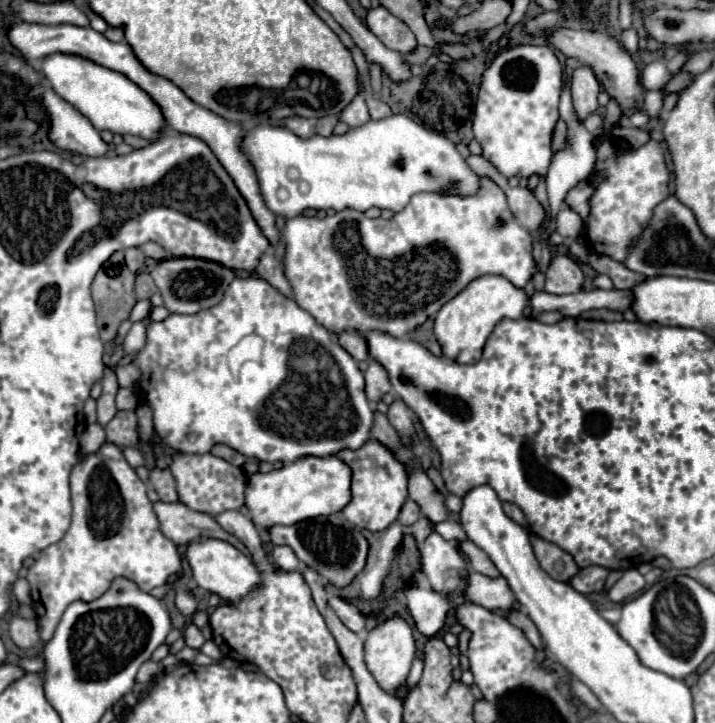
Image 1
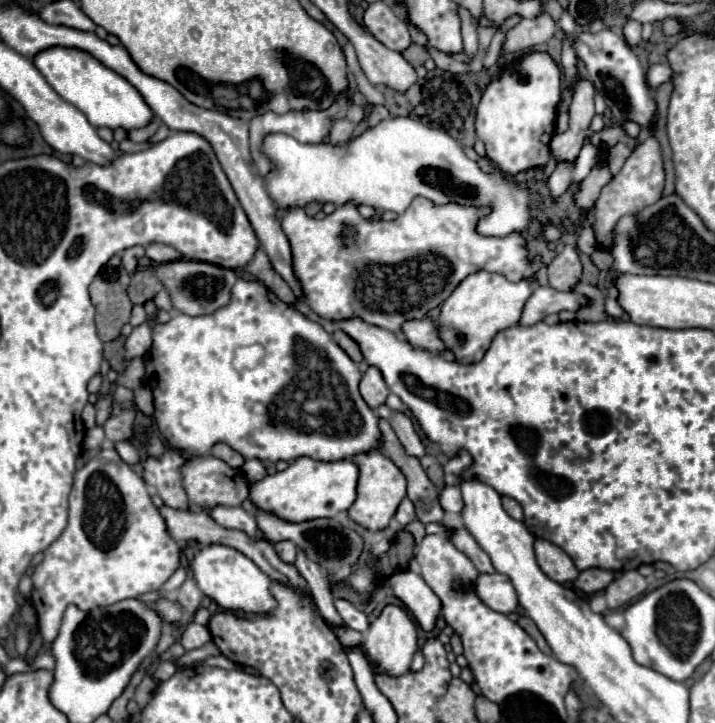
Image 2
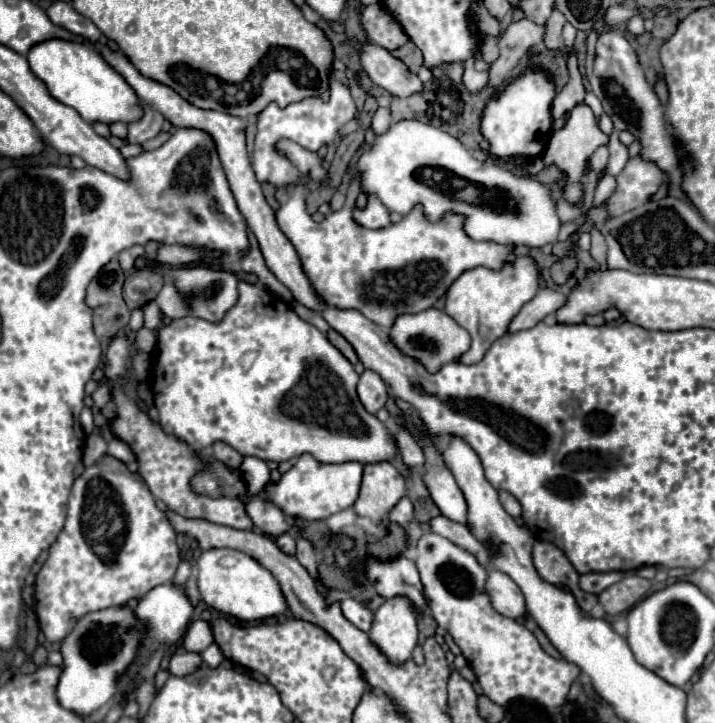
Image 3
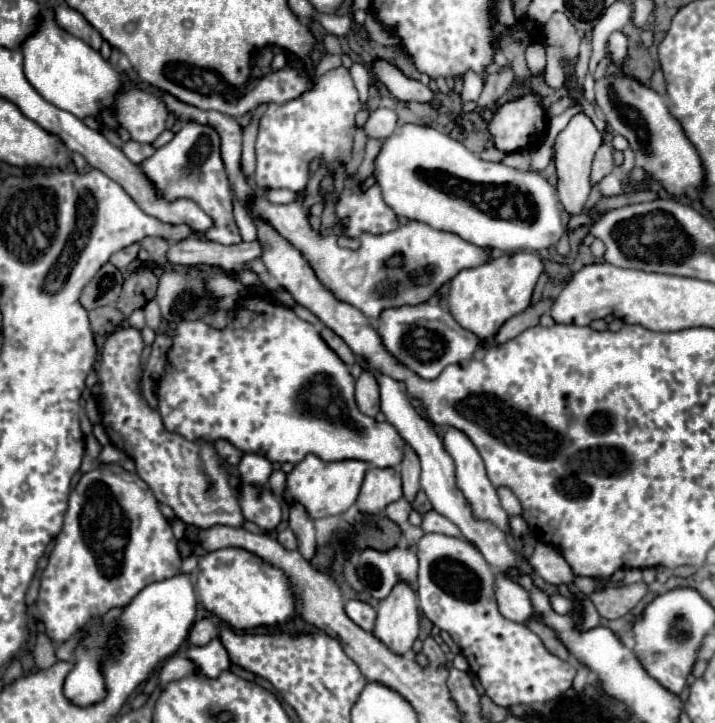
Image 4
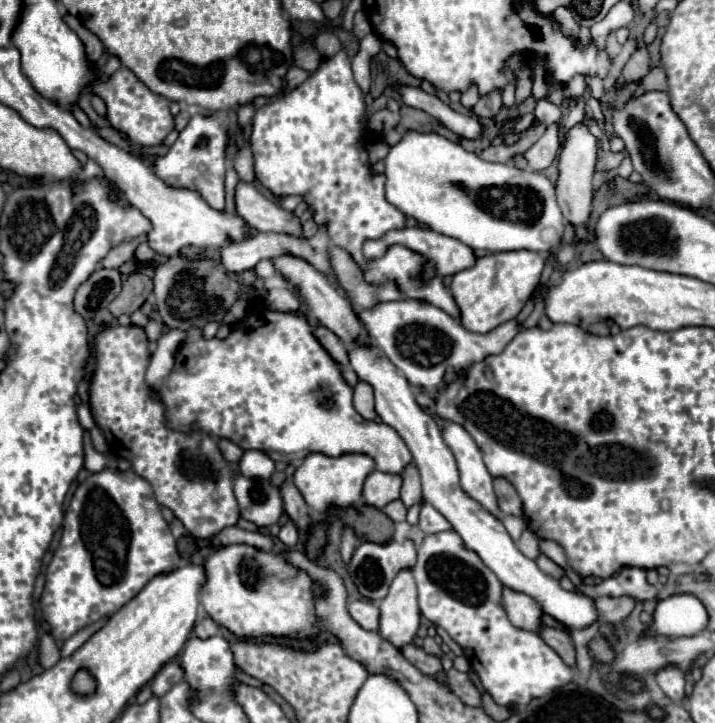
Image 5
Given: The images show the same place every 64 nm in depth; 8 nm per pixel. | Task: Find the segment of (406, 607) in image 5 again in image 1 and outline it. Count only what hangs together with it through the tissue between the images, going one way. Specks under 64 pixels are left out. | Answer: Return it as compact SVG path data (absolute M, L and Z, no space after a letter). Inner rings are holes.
M400 614L390 616L388 620L380 622L374 630L368 632L368 638L366 638L366 666L372 672L372 676L376 678L376 682L380 684L380 688L384 688L386 692L392 692L392 688L398 688L400 684L406 682L414 656L416 656L414 634L412 634L410 624Z

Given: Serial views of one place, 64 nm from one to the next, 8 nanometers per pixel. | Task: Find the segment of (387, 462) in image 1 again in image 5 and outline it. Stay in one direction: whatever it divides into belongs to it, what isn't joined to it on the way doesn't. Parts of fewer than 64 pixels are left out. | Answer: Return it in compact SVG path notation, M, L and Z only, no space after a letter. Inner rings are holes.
M374 470L372 476L368 476L366 484L364 484L364 502L376 508L384 508L384 504L396 500L400 496L400 486L402 486L402 478L400 476L392 476L380 470Z

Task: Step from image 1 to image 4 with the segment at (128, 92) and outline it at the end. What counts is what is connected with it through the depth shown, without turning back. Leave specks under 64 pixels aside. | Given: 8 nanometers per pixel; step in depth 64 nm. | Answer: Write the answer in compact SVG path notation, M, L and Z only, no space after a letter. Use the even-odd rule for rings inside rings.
M44 8L38 14L36 30L20 44L24 54L24 74L28 82L52 104L72 112L78 118L98 116L100 108L112 110L112 98L120 88L120 72L100 52L58 26L54 10Z

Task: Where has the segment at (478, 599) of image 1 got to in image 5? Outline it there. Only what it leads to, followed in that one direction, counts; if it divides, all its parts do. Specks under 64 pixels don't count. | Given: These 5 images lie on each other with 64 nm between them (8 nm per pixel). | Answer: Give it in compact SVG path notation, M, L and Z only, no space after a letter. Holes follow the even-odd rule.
M504 588L504 608L506 608L510 622L516 628L538 634L540 628L544 626L542 624L542 610L536 604L536 600L532 600L530 596L524 596L524 594Z

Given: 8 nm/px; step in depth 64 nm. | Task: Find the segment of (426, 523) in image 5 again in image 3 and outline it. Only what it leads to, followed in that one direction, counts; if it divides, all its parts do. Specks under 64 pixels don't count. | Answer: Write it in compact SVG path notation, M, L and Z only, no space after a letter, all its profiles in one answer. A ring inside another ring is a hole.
M436 516L428 524L430 524L432 532L436 532L436 534L448 538L448 540L452 540L454 544L460 544L462 548L468 548L468 552L472 552L480 560L480 564L488 566L488 550L484 548L482 542L478 542L472 536L472 532L468 528L464 528L462 524L452 522L452 520L448 520L446 516Z

